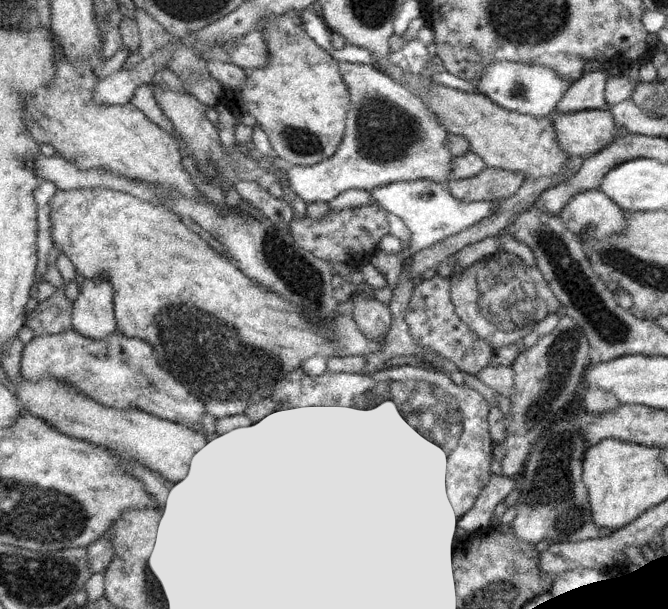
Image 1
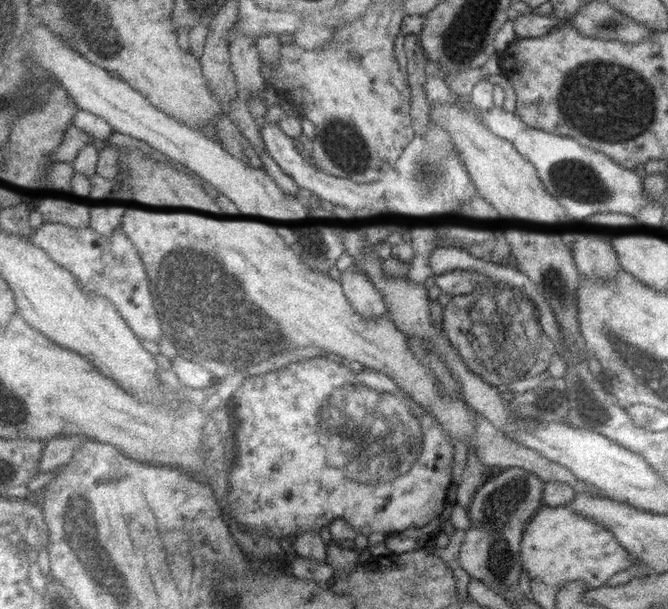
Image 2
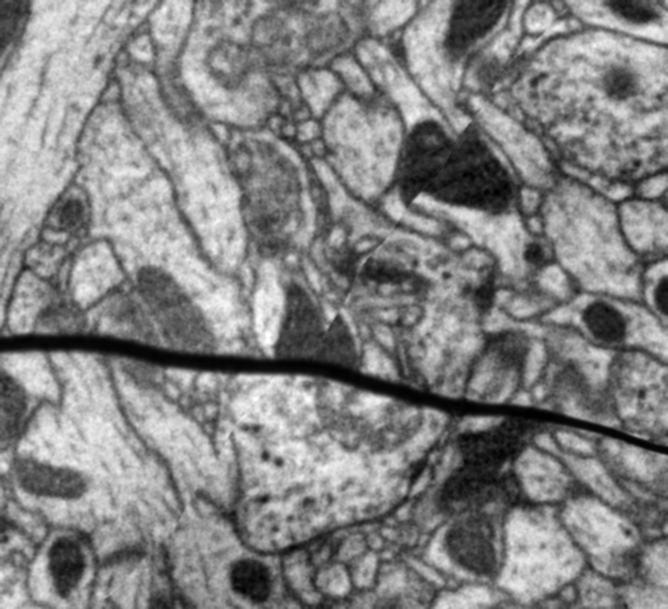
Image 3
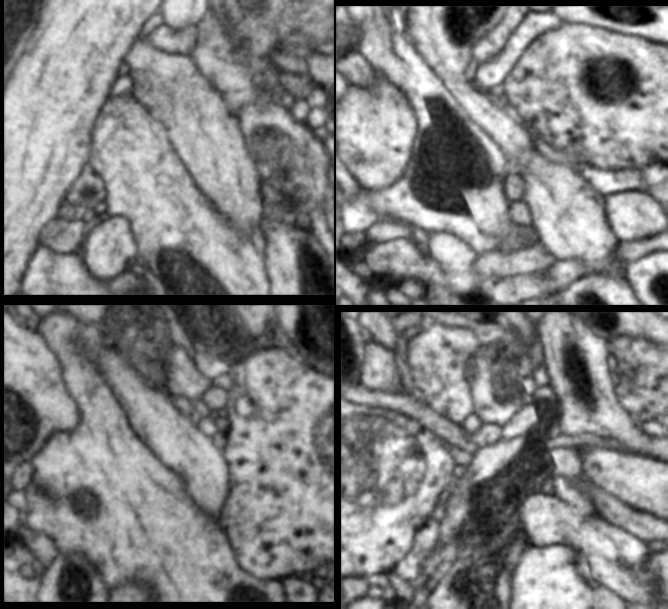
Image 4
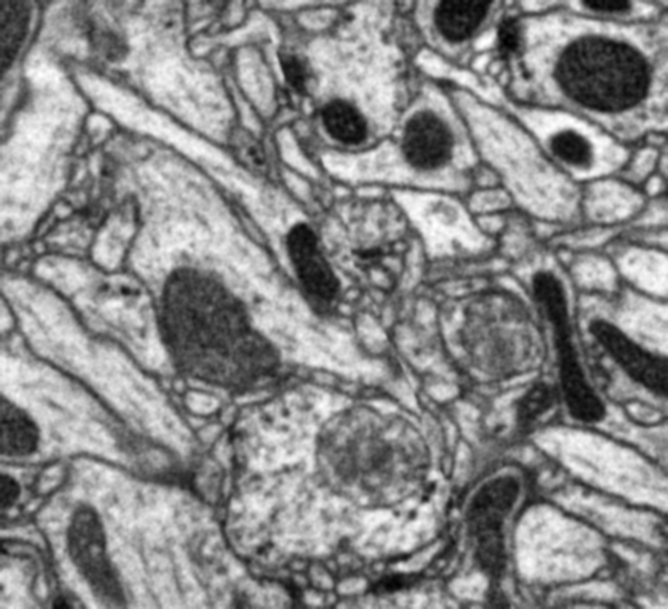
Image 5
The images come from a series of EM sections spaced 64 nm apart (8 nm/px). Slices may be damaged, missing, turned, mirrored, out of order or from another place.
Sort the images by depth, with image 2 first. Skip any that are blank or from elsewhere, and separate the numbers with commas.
2, 5, 1, 4, 3

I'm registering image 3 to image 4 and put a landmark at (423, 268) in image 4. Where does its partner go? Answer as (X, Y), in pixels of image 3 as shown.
(423, 260)

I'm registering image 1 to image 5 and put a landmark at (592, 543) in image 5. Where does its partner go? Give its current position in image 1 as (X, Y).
(664, 461)

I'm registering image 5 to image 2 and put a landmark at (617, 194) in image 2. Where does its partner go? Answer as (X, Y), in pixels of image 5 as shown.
(613, 161)

